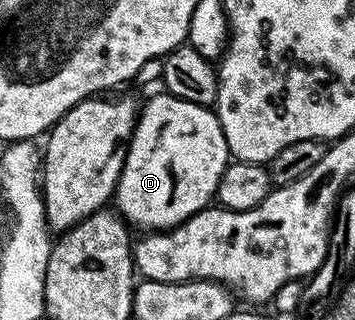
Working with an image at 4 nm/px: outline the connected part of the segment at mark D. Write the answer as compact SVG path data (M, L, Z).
M168 93L160 94L151 96L145 107L143 103L140 108L137 126L133 128L133 136L125 152L125 167L121 171L113 198L118 214L128 224L138 223L141 227L149 227L145 229L153 228L157 231L177 227L190 216L210 206L225 168L231 162L229 146L221 122L217 120L216 110L183 101Z

